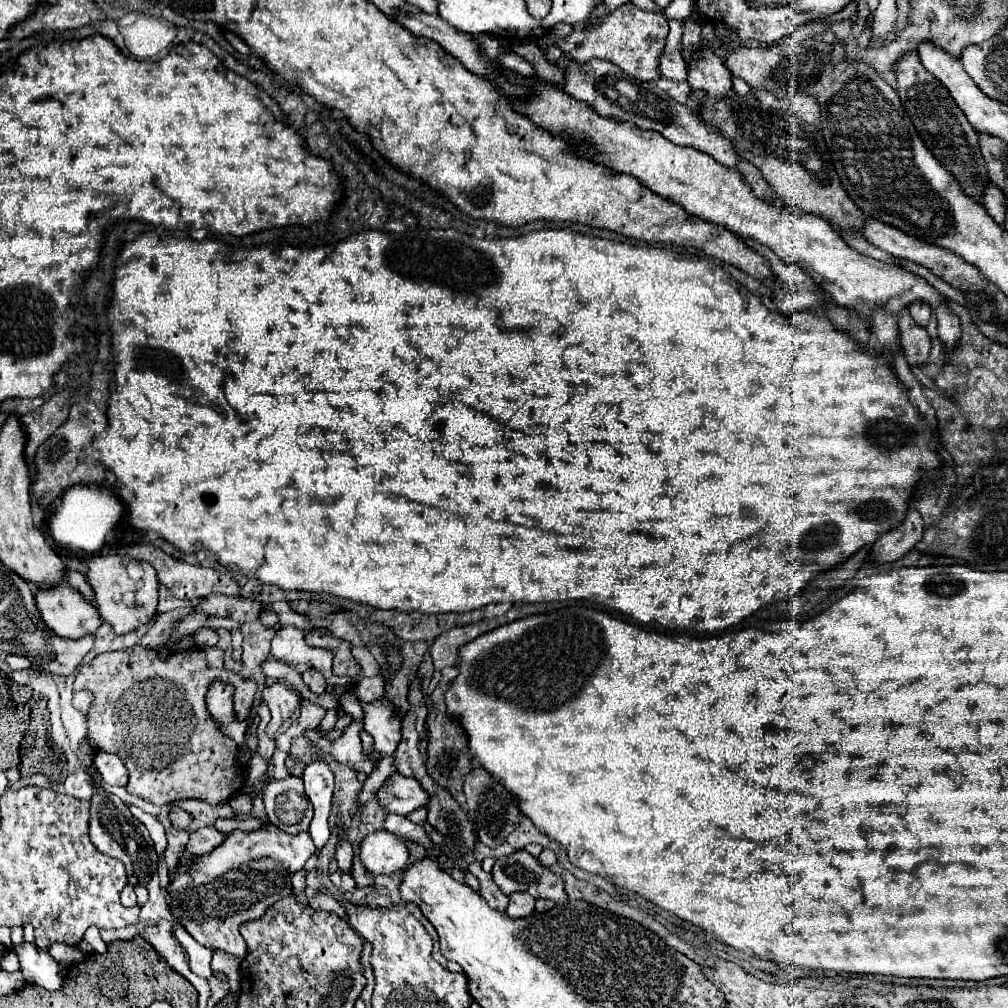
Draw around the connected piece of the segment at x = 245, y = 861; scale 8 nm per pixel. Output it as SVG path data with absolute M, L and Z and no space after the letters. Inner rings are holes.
M264 822L262 828L252 832L232 830L228 838L210 854L200 856L190 866L178 866L174 872L174 880L170 884L172 894L172 914L180 918L184 928L190 932L190 936L200 942L202 946L210 950L224 950L232 956L236 956L240 962L246 958L246 942L240 934L240 924L248 920L260 918L266 908L270 908L280 898L286 898L292 894L292 876L304 868L306 860L316 852L316 846L312 844L308 834L286 834L272 822Z

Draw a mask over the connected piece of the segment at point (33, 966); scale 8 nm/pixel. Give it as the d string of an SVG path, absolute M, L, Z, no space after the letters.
M30 942L16 944L10 950L18 956L20 970L30 984L34 982L46 990L58 990L62 986L64 964L54 962L46 950L40 950L36 944Z

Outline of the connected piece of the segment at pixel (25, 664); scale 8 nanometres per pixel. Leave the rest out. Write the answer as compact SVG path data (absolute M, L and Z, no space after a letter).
M7 655L5 660L12 670L20 671L31 667L30 660L24 656Z

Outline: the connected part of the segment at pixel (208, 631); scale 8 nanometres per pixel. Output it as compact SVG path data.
M202 628L202 630L198 630L196 634L194 634L194 638L196 638L196 644L200 646L200 644L204 644L204 646L214 646L216 642L218 642L218 636L216 636L216 632L212 630L212 628Z

